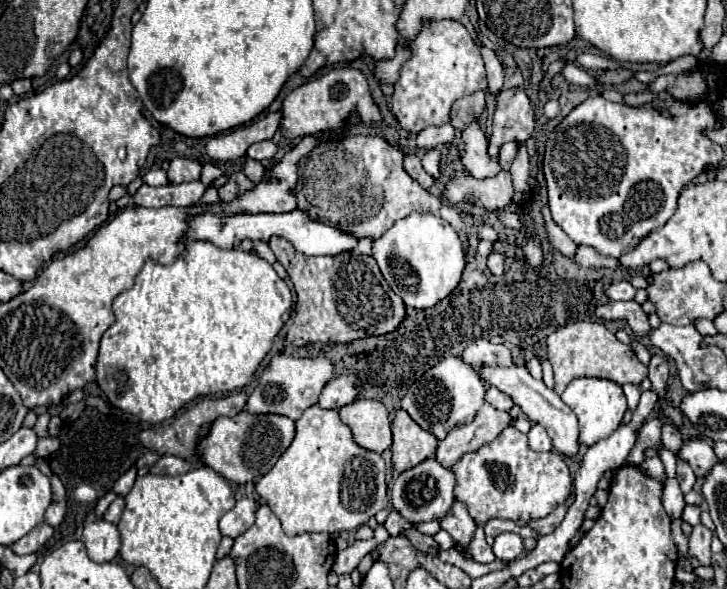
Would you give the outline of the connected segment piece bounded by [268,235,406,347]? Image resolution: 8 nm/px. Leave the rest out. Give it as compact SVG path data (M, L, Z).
M274 235L270 237L270 247L276 255L276 259L286 267L290 281L296 287L296 315L292 319L292 325L288 329L288 341L296 347L304 347L308 343L340 343L346 345L350 341L370 337L370 335L386 335L398 329L398 325L406 319L406 305L400 295L396 295L386 279L382 277L376 261L372 255L360 255L360 253L340 253L334 257L308 257L304 253L298 253L290 241Z

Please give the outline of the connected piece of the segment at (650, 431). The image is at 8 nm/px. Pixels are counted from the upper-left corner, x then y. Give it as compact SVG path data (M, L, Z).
M652 419L652 421L646 421L638 433L638 439L636 439L636 445L632 447L630 455L626 457L624 465L630 463L630 465L636 465L636 455L638 453L644 453L646 449L658 449L660 445L660 427L662 427L662 421L660 419Z

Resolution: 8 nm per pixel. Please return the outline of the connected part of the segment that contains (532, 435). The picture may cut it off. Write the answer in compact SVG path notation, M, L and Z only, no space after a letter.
M534 423L528 431L528 445L532 451L550 451L552 449L552 441L546 433L546 429L538 423Z

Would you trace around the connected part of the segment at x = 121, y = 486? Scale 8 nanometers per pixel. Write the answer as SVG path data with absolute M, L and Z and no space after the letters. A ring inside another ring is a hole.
M132 467L130 471L126 471L120 479L116 479L114 481L114 493L118 493L118 495L126 495L130 489L132 489L132 485L134 485L134 481L136 481L136 467Z

